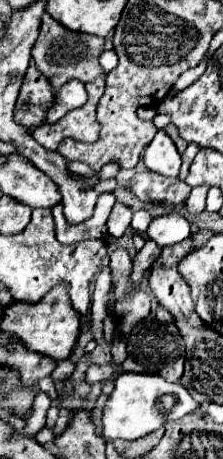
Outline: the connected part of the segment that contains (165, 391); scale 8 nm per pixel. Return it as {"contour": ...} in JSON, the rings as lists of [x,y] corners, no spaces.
{"contour":[[[123,372],[115,380],[115,388],[109,394],[105,406],[103,406],[103,416],[101,416],[101,436],[103,442],[113,442],[117,438],[123,440],[137,440],[143,438],[157,428],[161,428],[167,420],[179,420],[181,416],[197,410],[199,404],[191,398],[191,394],[183,388],[181,382],[167,382],[157,374],[133,374],[133,372]]]}

